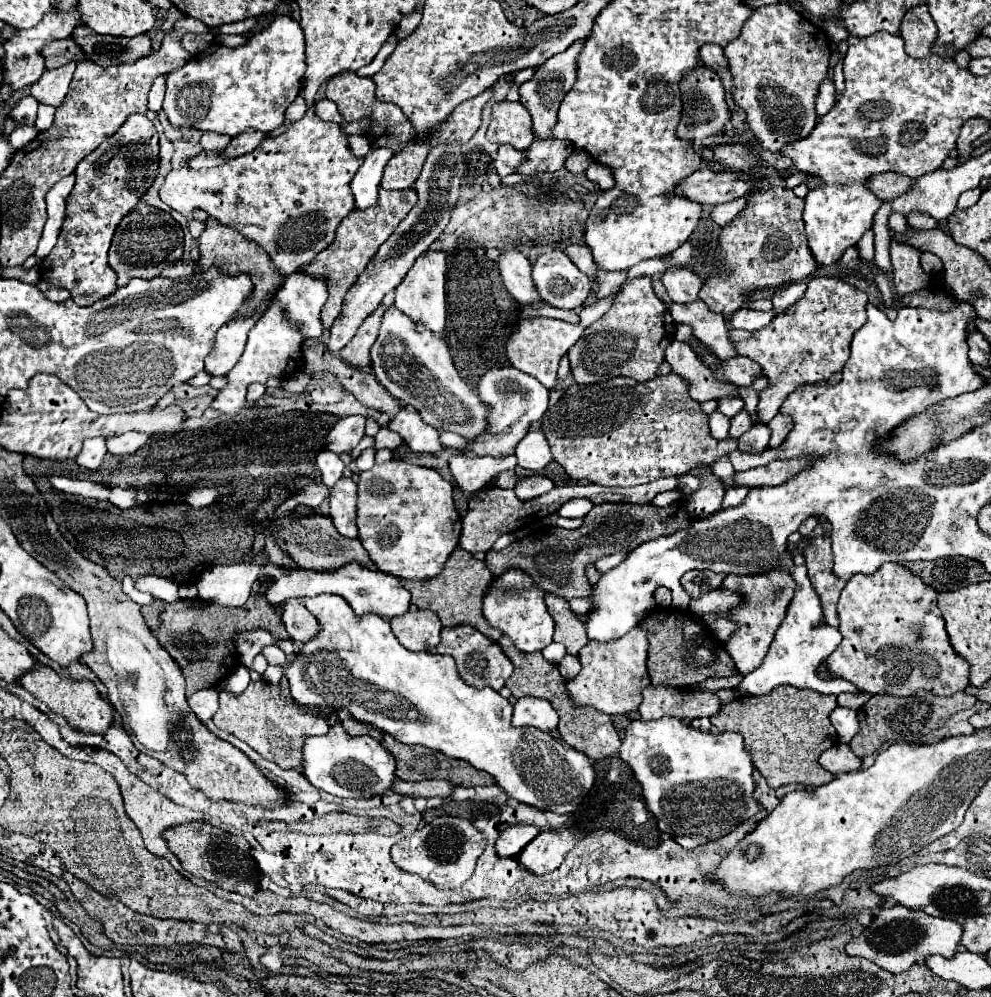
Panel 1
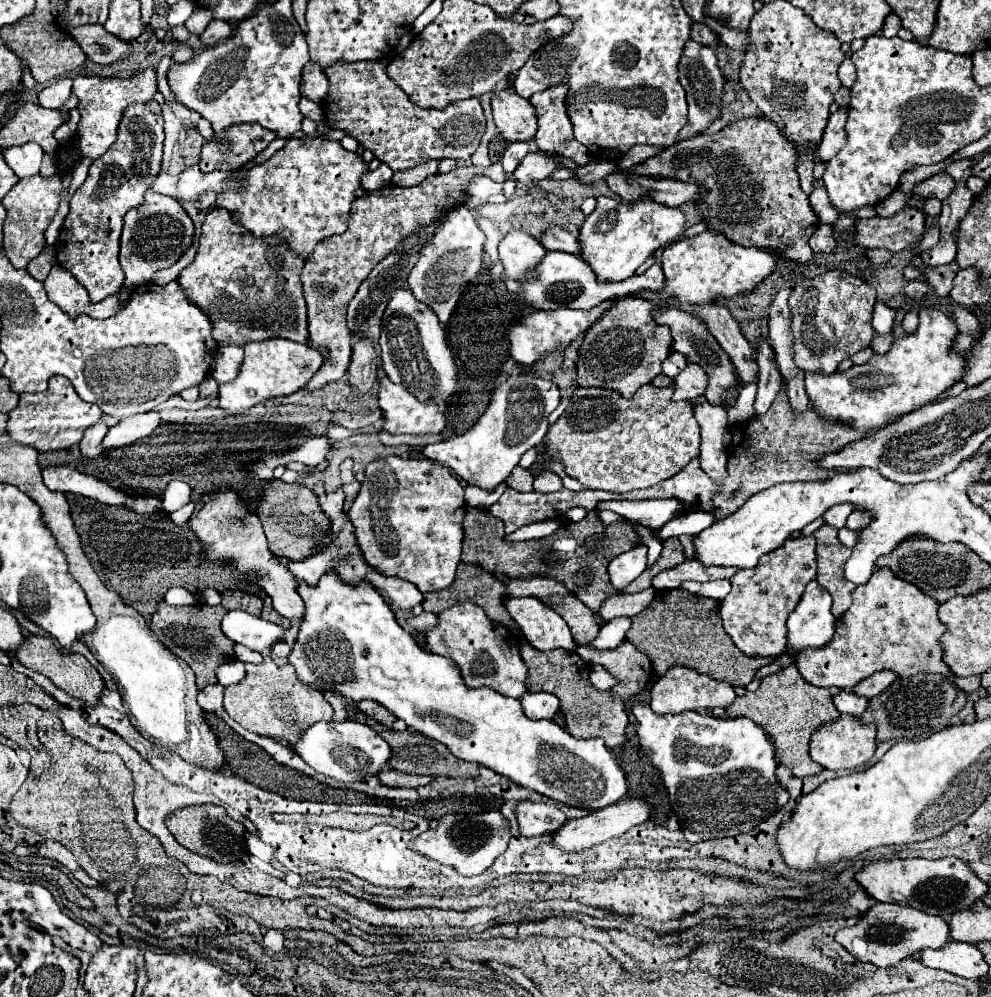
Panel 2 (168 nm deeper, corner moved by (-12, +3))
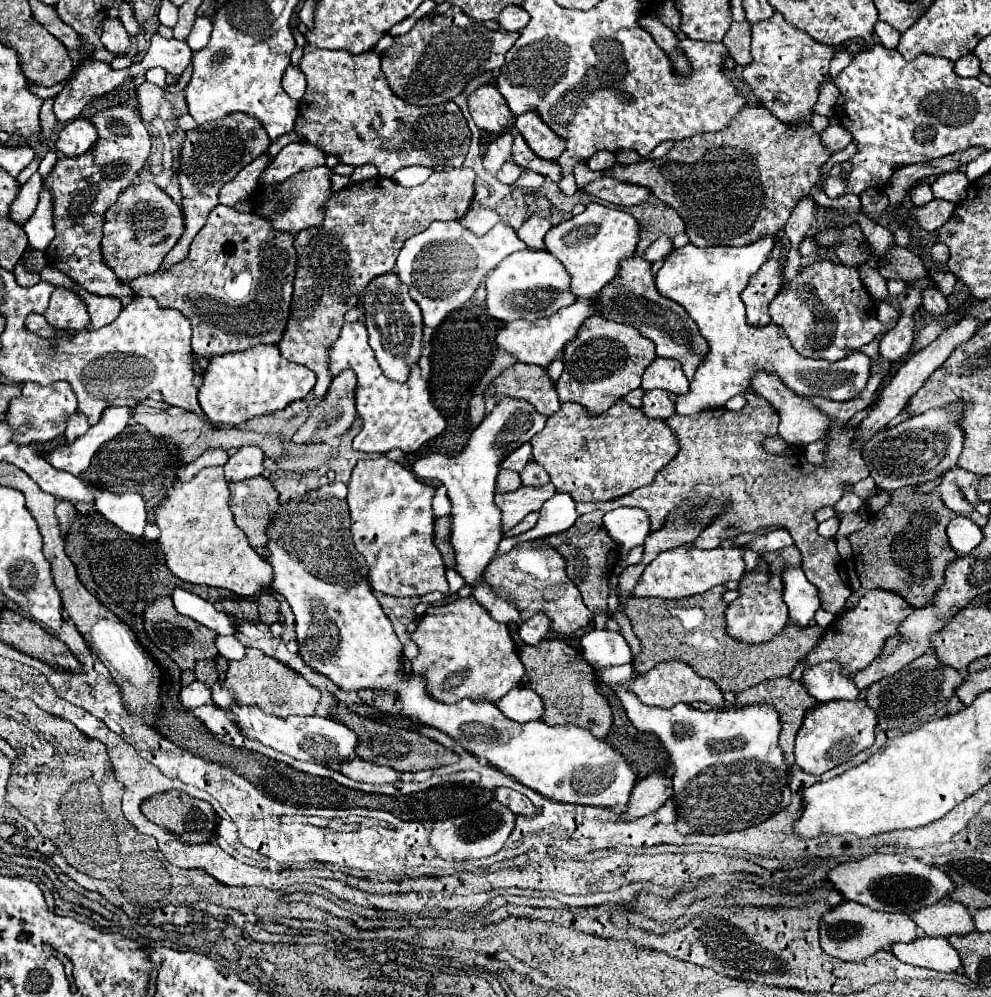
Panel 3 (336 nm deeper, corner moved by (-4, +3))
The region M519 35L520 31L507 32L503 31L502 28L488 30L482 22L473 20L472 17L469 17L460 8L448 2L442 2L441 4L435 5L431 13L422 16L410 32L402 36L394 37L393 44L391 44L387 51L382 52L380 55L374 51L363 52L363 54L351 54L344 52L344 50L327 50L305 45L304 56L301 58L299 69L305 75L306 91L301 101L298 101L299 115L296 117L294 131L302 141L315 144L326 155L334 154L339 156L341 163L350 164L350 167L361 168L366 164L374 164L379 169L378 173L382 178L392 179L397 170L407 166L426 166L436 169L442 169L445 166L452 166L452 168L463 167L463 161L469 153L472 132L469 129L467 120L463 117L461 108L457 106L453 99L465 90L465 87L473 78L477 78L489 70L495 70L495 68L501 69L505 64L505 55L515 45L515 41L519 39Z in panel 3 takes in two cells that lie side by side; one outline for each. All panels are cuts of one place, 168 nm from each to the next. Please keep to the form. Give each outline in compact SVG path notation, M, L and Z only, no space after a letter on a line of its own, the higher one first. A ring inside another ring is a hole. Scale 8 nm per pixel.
M442 2L435 5L431 13L422 16L410 32L394 37L389 49L380 54L381 69L383 69L387 84L393 94L408 104L431 106L450 102L465 90L473 78L477 78L489 70L495 70L495 68L501 69L505 64L505 55L515 45L519 35L520 31L507 32L502 28L488 30L482 22L473 20L460 8L448 2Z
M305 45L304 56L301 58L299 69L300 72L305 75L306 91L303 98L301 98L301 101L298 101L299 115L296 117L294 131L302 141L308 141L311 142L311 144L315 144L315 146L321 148L326 155L334 154L339 156L341 163L350 164L350 167L361 168L366 164L374 164L376 168L379 169L378 173L382 178L392 179L397 170L407 166L426 166L436 169L442 169L442 167L445 166L452 166L452 168L463 167L463 161L469 153L472 132L471 129L469 129L467 120L463 117L464 115L461 112L461 108L459 108L453 100L431 106L417 106L404 102L404 100L395 96L391 88L389 88L383 69L381 69L381 56L374 51L363 52L363 54L351 54L349 52L344 52L344 50L327 50L315 48L315 46L311 45Z

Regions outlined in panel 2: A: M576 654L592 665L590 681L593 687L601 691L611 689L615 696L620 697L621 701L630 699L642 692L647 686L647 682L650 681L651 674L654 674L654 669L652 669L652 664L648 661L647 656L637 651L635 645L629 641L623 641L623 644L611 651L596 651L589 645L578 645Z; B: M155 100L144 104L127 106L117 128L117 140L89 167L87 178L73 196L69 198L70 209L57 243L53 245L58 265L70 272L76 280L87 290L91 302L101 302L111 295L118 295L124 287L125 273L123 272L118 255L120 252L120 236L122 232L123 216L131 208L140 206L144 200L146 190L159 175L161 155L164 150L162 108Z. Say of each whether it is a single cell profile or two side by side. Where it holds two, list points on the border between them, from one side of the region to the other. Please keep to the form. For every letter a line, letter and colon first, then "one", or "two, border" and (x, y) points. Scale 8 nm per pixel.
A: two, border (592, 665), (597, 663), (602, 665), (619, 681), (609, 688)
B: one

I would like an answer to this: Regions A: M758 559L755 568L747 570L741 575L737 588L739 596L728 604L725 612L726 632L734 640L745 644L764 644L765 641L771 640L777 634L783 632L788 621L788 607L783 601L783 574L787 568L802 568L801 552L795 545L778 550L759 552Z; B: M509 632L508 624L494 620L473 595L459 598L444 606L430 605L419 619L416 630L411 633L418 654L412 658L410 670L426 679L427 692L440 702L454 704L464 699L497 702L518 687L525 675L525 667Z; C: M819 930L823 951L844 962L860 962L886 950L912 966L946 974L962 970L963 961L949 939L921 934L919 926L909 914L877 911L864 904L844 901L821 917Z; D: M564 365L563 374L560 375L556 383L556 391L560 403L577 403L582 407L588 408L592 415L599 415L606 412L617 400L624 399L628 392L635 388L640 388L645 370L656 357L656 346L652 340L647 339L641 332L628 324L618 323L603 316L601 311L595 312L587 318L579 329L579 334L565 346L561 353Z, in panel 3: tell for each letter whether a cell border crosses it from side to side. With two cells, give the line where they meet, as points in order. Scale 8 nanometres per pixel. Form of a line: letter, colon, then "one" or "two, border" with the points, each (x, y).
A: one
B: one
C: two, border (921, 934), (914, 940), (894, 943), (889, 948), (890, 950)
D: one

